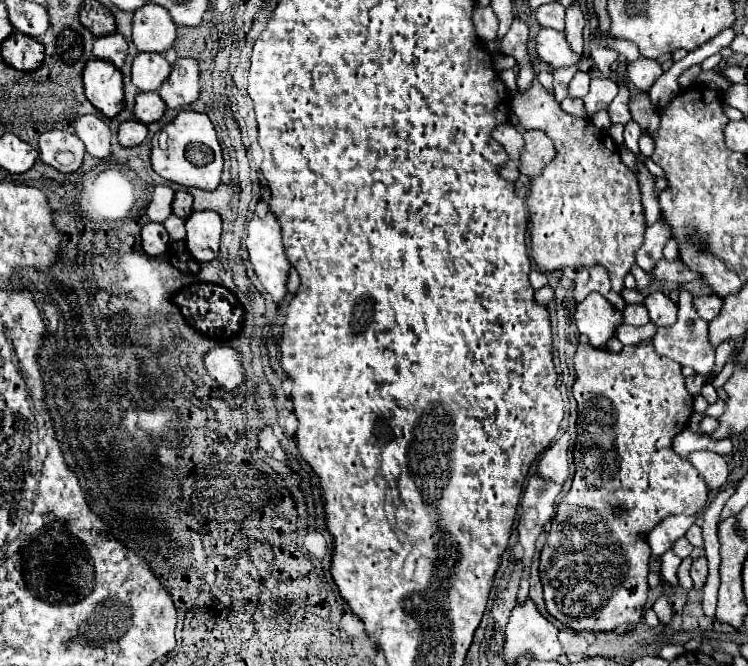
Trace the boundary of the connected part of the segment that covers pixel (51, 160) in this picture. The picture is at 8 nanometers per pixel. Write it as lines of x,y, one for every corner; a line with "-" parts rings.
46,131
38,139
40,159
62,173
74,173
82,167
86,149
82,141
68,131

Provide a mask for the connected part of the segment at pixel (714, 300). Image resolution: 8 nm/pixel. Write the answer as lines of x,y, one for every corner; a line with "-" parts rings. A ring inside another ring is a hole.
714,293
712,295
704,295
704,297
696,297
694,305
696,305
696,309
698,309
702,319
712,321
720,313
720,309
722,309
722,297
718,297

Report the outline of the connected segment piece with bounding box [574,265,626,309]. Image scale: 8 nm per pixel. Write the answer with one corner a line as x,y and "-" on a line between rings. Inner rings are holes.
594,265
590,269
578,269
578,275
576,275
576,287
574,287
574,299
580,303
586,295
590,295
592,291
598,291
602,293
608,301
614,301
614,305
618,309
624,309
624,299
612,291
610,287
610,279
608,279
608,273
606,269
602,269
600,265

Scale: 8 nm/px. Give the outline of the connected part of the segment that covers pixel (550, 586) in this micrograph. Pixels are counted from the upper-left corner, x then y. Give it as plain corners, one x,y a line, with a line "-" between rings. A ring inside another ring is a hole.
652,339
640,341
636,345
624,347
620,353
606,353
600,349
594,349
590,345
578,345
576,357
574,357
574,369
576,369
576,383
572,385
572,395
578,403
578,423
576,423
576,443
574,443
574,467
576,475
572,481
572,489
566,493
566,497
558,503
554,521
550,525
550,533
546,539
546,545
540,555
540,581
544,587
544,601
546,609
552,617
556,617
562,625
576,629
576,631
612,631
620,625
630,625
638,623
644,609
644,603
648,599
648,561
650,561
650,551
648,551
648,533
668,515
694,515
696,511
706,507
708,501
708,487
704,483
704,477
672,449
672,441
678,433
682,433
688,427
690,417
694,415
694,397
686,391
684,385
684,375
680,373
680,365
672,359
666,359
656,353

